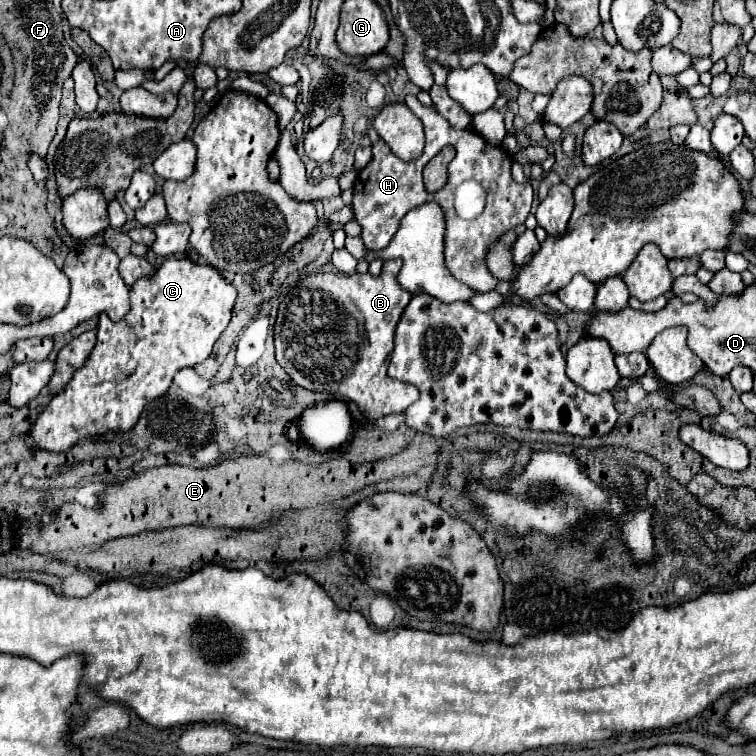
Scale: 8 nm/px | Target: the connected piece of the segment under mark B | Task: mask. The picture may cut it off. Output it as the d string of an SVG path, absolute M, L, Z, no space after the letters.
M400 259L384 261L382 271L376 277L370 273L308 275L284 297L274 325L276 361L296 385L310 391L344 395L352 399L368 419L380 419L392 413L402 413L404 409L408 409L408 405L412 405L412 401L416 401L418 391L412 385L390 379L386 373L394 349L396 323L400 321L402 311L412 299L412 293L402 289L396 281L400 265Z

